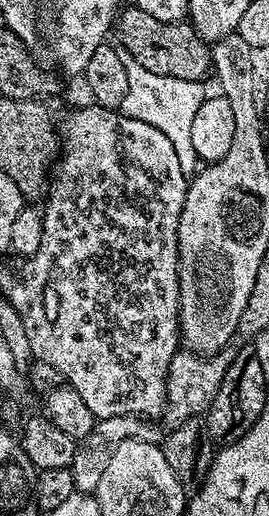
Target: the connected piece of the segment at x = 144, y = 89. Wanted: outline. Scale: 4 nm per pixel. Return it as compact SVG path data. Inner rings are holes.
M132 62L128 64L128 93L119 107L119 111L130 118L141 119L166 134L178 154L179 165L186 174L195 173L198 168L194 146L190 142L190 125L194 122L194 114L198 114L198 106L202 106L206 99L206 92L200 87L201 81L154 74L141 64Z

